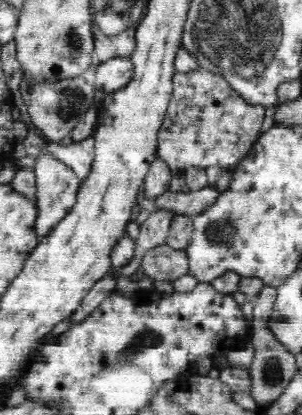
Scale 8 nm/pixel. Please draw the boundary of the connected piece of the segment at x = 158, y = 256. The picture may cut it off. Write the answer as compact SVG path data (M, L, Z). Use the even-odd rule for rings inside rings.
M169 244L152 247L141 257L143 275L159 281L172 282L177 277L187 275L187 254L185 250L176 250Z

